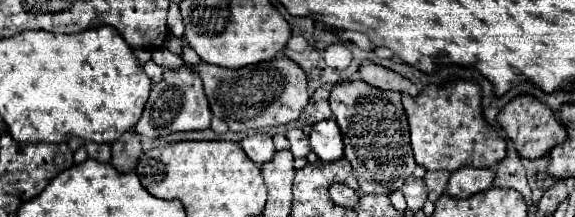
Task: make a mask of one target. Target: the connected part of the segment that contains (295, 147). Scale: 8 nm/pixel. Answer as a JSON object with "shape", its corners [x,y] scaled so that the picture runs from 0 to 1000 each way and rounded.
{"shape":[[[506,594],[499,613],[499,641],[506,659],[510,724],[534,724],[541,677],[537,677],[537,631],[534,631],[534,613],[527,594]]]}

